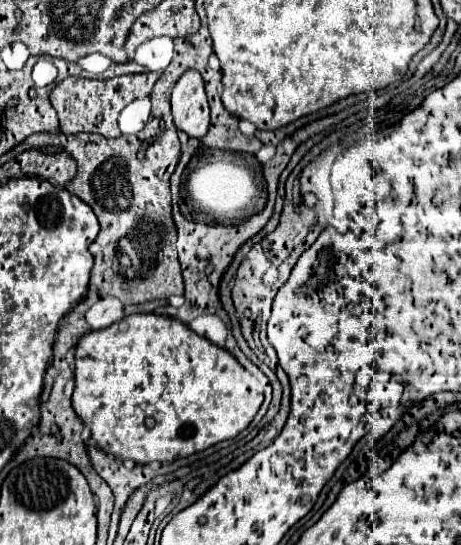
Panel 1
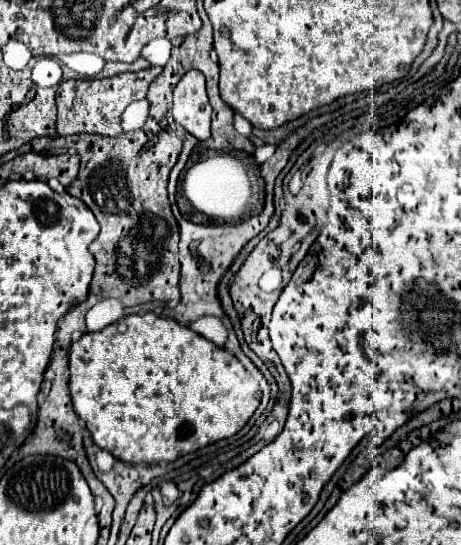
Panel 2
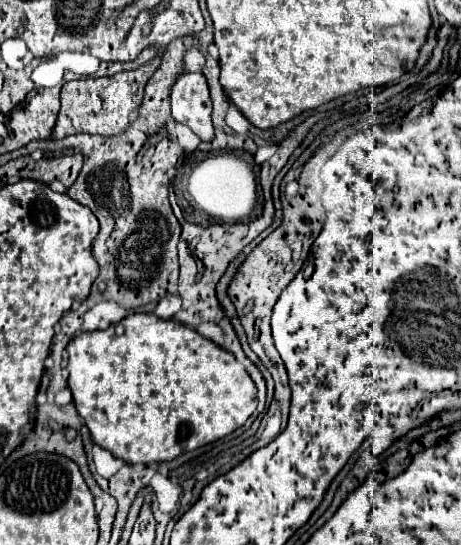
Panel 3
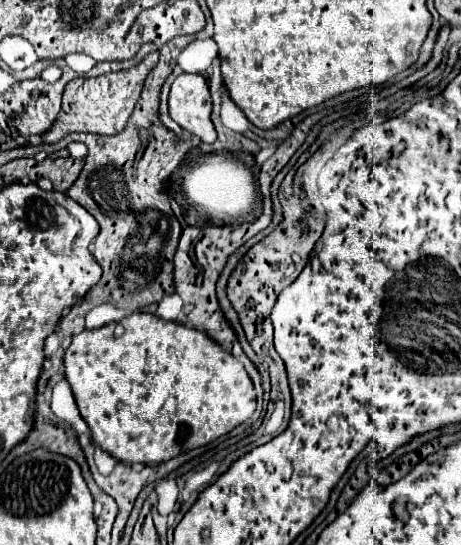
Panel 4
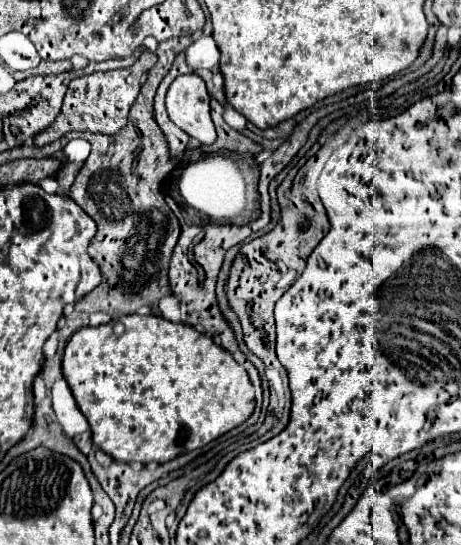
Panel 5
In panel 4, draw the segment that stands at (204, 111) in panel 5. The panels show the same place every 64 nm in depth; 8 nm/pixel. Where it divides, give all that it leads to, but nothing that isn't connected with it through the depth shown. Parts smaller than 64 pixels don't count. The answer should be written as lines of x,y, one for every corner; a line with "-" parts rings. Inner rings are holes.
180,74
170,88
168,106
172,120
182,128
190,130
206,144
216,140
216,130
210,120
212,98
202,74

